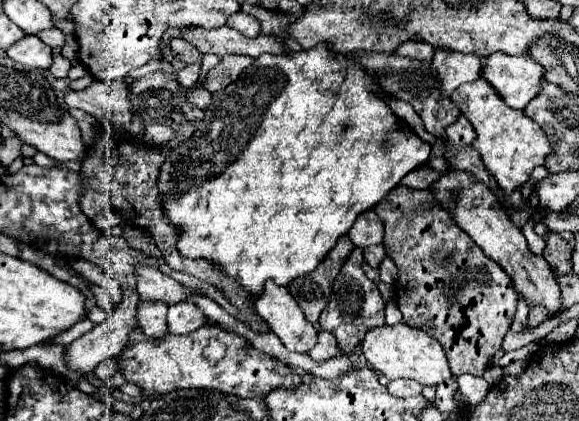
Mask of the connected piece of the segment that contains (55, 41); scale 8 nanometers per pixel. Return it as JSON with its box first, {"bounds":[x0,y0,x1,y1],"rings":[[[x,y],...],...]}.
{"bounds":[38,27,64,49],"rings":[[[52,27],[50,31],[42,31],[38,37],[44,43],[48,43],[52,49],[60,49],[64,45],[64,33],[60,29],[56,29],[56,27]]]}

